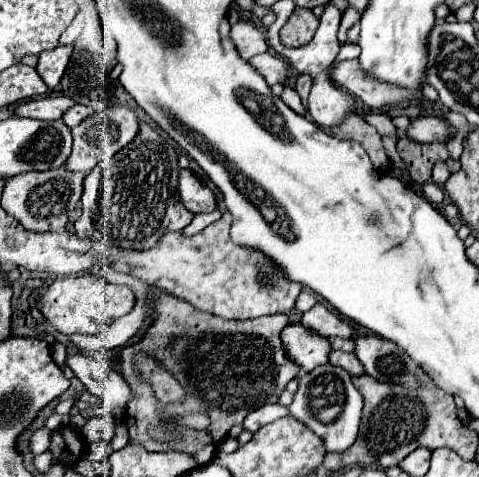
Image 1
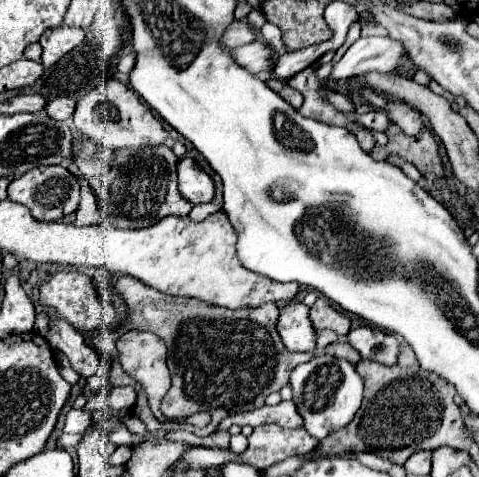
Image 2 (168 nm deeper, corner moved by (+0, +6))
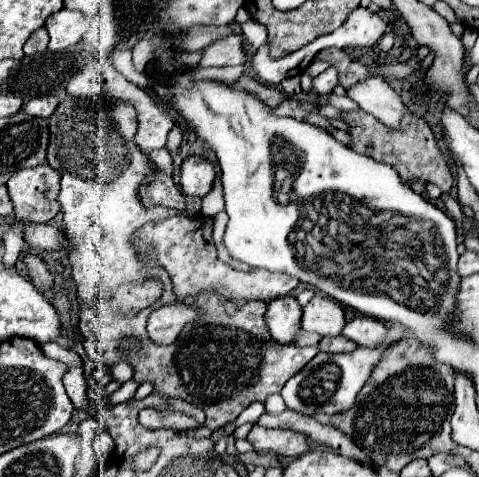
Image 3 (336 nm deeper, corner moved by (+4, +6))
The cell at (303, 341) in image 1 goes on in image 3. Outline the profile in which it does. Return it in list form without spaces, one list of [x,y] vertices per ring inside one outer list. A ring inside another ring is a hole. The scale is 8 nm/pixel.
[[[282,296],[268,304],[264,320],[276,342],[290,344],[294,342],[294,336],[300,332],[302,308],[294,296]]]

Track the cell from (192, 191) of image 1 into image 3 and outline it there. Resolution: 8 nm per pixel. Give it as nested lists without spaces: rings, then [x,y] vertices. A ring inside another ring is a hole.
[[[188,156],[180,168],[180,186],[186,196],[206,196],[212,190],[214,168],[200,156]]]

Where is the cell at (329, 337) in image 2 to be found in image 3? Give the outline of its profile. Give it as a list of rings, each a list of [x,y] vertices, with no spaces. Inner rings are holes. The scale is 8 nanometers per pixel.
[[[298,332],[298,336],[294,338],[294,344],[298,346],[316,346],[320,342],[320,336],[316,332]]]

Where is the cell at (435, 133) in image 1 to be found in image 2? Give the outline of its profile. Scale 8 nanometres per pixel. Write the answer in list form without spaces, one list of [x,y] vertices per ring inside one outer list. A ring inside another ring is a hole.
[[[390,102],[384,110],[388,112],[390,122],[394,122],[408,136],[414,136],[416,132],[420,132],[424,128],[422,114],[404,102]]]

